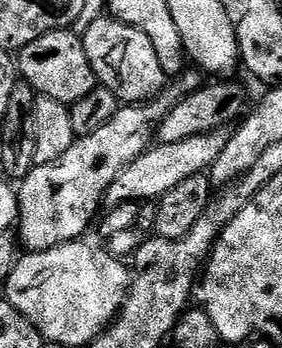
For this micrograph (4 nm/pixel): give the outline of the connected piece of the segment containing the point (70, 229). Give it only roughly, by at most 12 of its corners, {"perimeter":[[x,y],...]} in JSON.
{"perimeter":[[186,69],[16,187],[33,253],[79,242],[108,185],[204,86]]}

